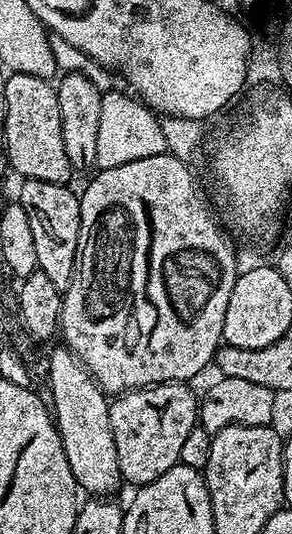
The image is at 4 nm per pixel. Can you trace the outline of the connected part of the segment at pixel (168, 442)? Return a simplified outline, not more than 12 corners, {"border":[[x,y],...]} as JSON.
{"border":[[185,383],[148,385],[109,407],[122,482],[178,465],[199,421]]}

